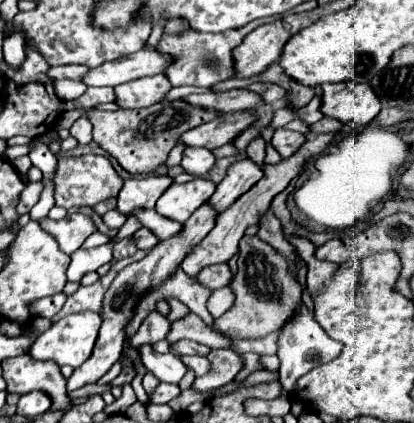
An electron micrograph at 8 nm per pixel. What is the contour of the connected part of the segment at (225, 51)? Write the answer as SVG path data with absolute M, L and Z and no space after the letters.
M264 17L264 19L256 19L240 29L230 29L222 33L198 33L198 31L182 31L176 35L168 35L162 33L160 41L156 43L156 51L160 51L162 55L170 55L172 63L166 67L164 75L168 77L168 81L172 83L172 87L180 87L180 85L196 85L196 87L212 87L220 81L232 79L234 77L234 59L232 59L232 49L238 47L242 43L242 39L256 27L268 23L268 21L276 21L278 17Z

